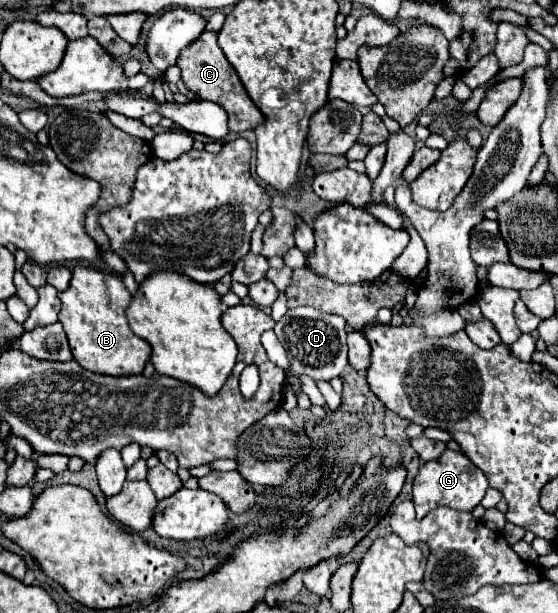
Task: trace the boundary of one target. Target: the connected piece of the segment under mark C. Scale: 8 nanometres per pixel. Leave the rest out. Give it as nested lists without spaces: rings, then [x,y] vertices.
[[[205,30],[203,38],[199,38],[193,46],[189,46],[189,48],[185,48],[181,52],[181,58],[177,60],[177,64],[181,68],[183,82],[187,84],[189,90],[193,90],[201,100],[217,102],[219,106],[223,106],[227,110],[227,114],[229,114],[229,130],[231,132],[245,132],[245,130],[257,128],[259,124],[265,122],[263,112],[249,98],[249,94],[243,88],[237,72],[233,70],[233,66],[225,58],[223,50],[219,48],[217,34]]]

